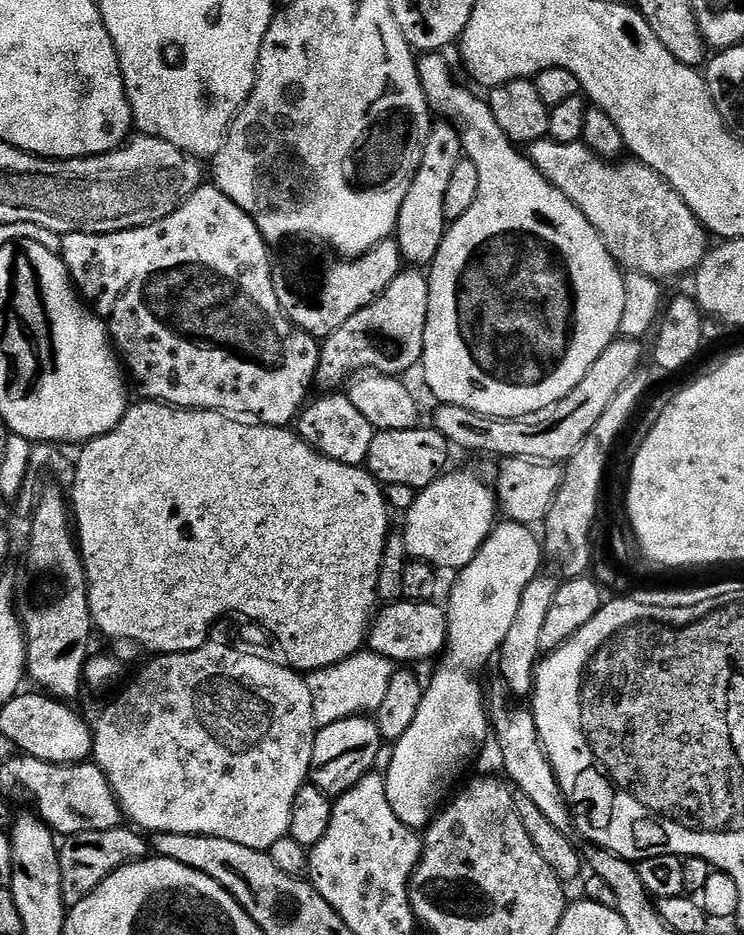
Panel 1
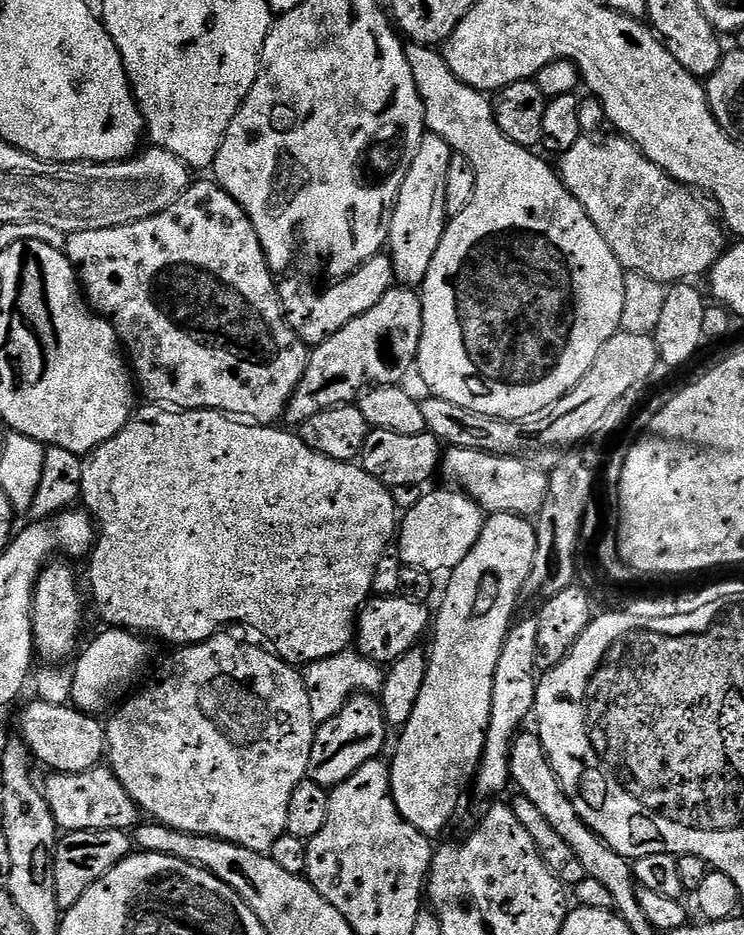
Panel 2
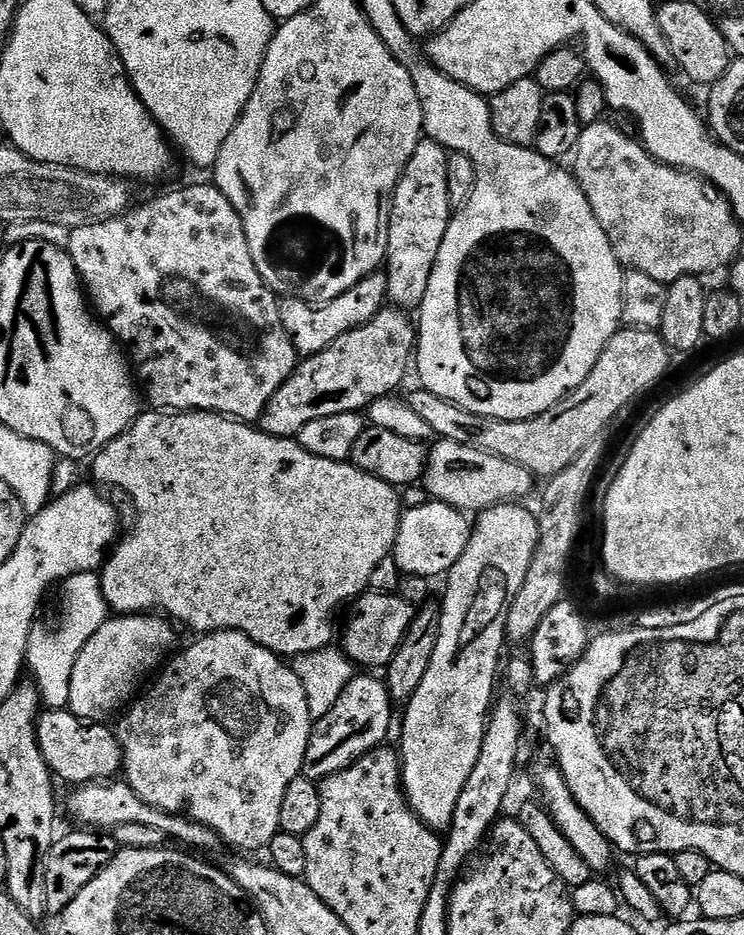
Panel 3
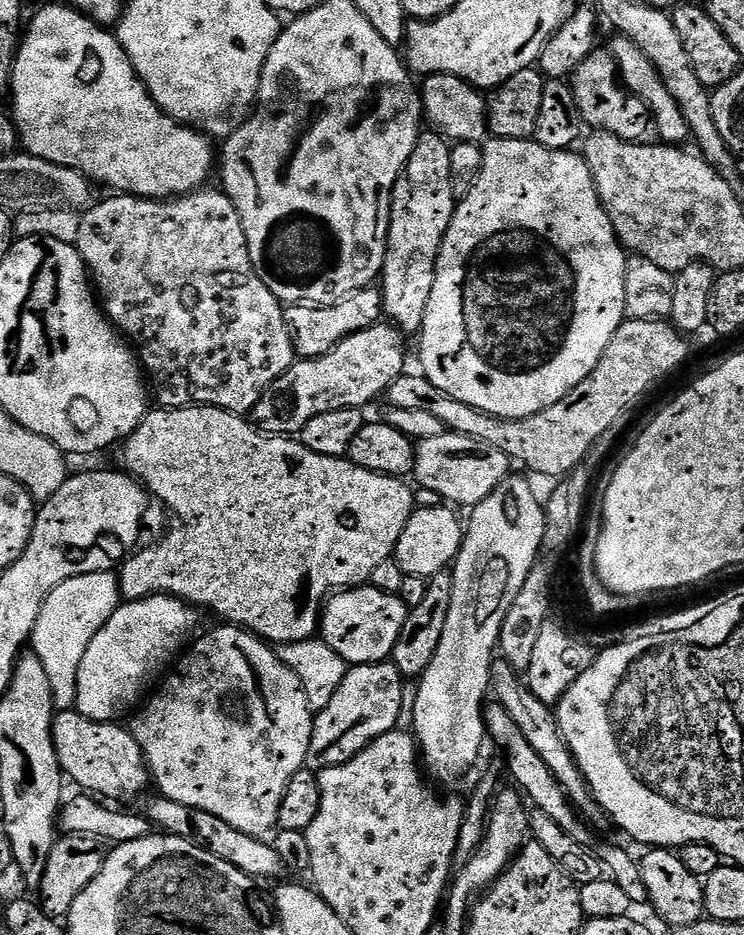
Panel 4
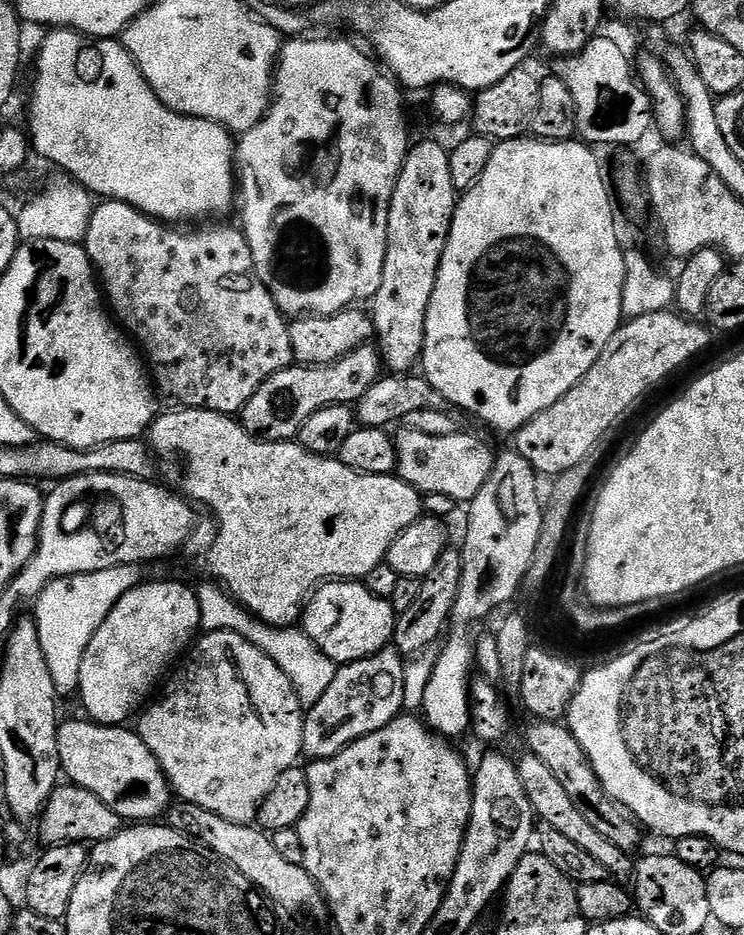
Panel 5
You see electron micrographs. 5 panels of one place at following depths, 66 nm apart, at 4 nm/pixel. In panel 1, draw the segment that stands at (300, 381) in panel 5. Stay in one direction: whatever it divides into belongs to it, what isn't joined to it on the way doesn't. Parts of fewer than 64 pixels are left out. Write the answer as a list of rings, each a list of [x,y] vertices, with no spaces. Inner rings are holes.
[[[402,270],[394,282],[366,310],[358,310],[342,330],[334,330],[320,349],[315,387],[324,394],[341,391],[357,374],[369,370],[384,376],[403,377],[424,358],[426,318],[430,310],[428,278],[420,270]]]

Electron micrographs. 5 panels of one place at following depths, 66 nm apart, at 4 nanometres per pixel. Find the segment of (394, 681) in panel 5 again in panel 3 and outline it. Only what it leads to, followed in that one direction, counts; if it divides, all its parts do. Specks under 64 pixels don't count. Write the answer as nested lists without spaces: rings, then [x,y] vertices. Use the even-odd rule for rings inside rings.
[[[376,674],[353,676],[346,690],[342,690],[338,702],[334,702],[330,714],[315,721],[306,746],[303,775],[317,782],[346,770],[358,758],[381,747],[387,738],[387,730],[394,715],[394,701],[388,693],[388,685]]]

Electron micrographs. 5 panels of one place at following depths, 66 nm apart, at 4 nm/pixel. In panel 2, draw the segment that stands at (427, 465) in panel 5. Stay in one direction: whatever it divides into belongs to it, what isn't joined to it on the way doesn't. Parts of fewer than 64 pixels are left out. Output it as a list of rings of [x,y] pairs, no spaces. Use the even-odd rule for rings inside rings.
[[[449,447],[442,456],[442,476],[444,472],[445,478],[452,483],[449,485],[455,486],[459,491],[471,496],[484,509],[485,513],[501,512],[502,514],[532,518],[540,513],[547,500],[549,482],[549,473],[547,471],[543,472],[540,468],[535,468],[532,464],[535,463],[515,456],[495,456],[482,450]]]

